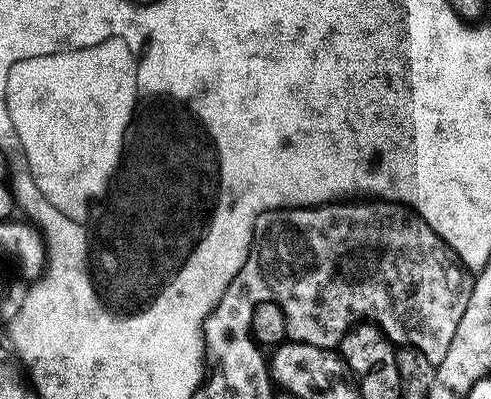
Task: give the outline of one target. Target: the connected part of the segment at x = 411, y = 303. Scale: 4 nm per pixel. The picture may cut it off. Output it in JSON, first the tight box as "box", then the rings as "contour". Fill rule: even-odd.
{"box":[252,200,472,366],"contour":[[[360,200],[355,204],[329,204],[315,208],[269,210],[263,218],[257,221],[252,240],[258,240],[260,244],[270,244],[270,246],[272,244],[278,244],[278,246],[314,246],[316,254],[322,254],[322,258],[328,260],[326,264],[328,264],[328,268],[332,268],[332,282],[328,286],[324,282],[320,282],[318,286],[312,284],[312,286],[308,286],[308,290],[310,290],[308,296],[296,296],[298,302],[306,298],[306,302],[302,302],[304,308],[300,308],[300,310],[376,310],[376,314],[380,314],[380,319],[376,321],[375,325],[378,326],[381,322],[384,322],[384,334],[391,342],[416,347],[416,349],[424,353],[426,360],[430,360],[430,364],[435,366],[446,357],[446,348],[450,348],[450,340],[454,340],[454,332],[458,332],[458,320],[462,320],[462,312],[466,312],[466,304],[472,291],[470,274],[464,263],[456,257],[454,251],[444,243],[442,236],[438,236],[438,232],[434,232],[434,228],[430,228],[430,224],[426,224],[426,220],[419,218],[407,206],[402,206],[398,202],[386,202],[383,200]]]}

